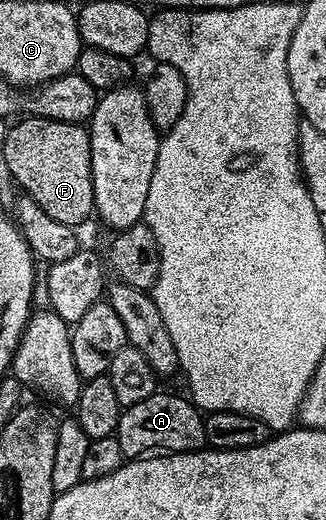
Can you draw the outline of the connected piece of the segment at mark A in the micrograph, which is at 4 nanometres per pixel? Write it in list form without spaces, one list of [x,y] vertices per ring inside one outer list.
[[[158,391],[143,399],[143,403],[130,405],[122,412],[115,436],[121,448],[121,456],[125,459],[144,458],[152,454],[149,453],[152,449],[187,453],[206,444],[205,417],[188,396],[176,397],[173,393]]]

